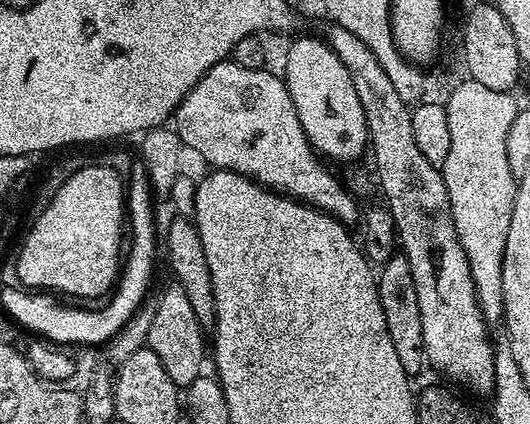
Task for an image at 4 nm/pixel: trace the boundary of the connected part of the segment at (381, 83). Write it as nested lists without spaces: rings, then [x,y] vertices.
[[[335,24],[328,25],[325,41],[336,52],[340,64],[348,68],[352,84],[356,84],[356,96],[360,96],[360,108],[364,108],[368,128],[369,153],[374,153],[374,166],[378,169],[378,182],[382,185],[385,205],[392,212],[398,229],[398,246],[412,264],[412,280],[416,280],[416,297],[420,300],[420,321],[424,323],[424,348],[428,352],[428,363],[442,374],[455,378],[466,390],[474,394],[493,395],[496,376],[494,375],[494,342],[490,338],[491,327],[480,312],[476,300],[476,288],[472,272],[468,268],[468,256],[464,256],[464,244],[456,236],[456,224],[452,220],[452,208],[448,200],[448,188],[442,179],[439,167],[428,164],[416,144],[412,132],[411,107],[400,98],[392,84],[391,77],[384,72],[380,62],[372,54],[372,49],[363,40],[348,32],[347,28]]]

